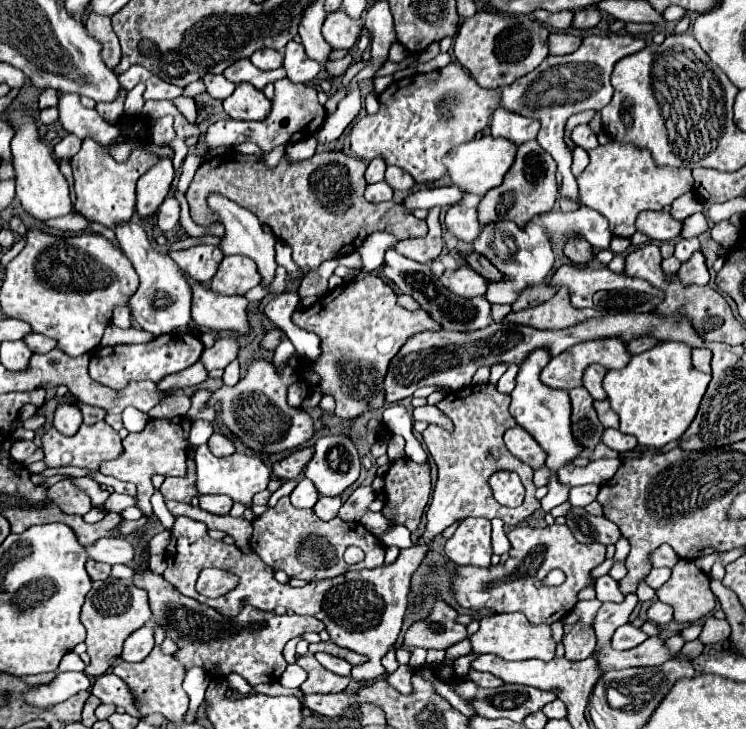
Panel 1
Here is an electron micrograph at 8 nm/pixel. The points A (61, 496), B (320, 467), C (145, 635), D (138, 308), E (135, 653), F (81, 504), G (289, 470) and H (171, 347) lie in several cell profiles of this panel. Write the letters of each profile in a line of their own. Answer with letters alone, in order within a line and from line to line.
A F
B
C E
D
G
H

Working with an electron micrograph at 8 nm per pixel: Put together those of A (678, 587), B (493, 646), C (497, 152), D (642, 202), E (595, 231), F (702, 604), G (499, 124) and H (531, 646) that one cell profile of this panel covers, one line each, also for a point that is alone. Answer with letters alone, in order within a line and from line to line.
A F
B H
C
D
E
G

